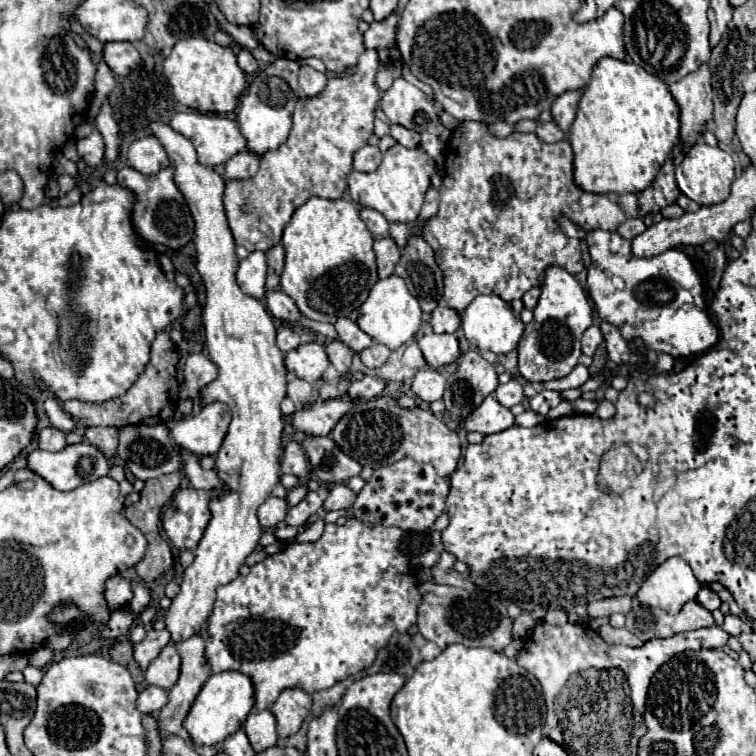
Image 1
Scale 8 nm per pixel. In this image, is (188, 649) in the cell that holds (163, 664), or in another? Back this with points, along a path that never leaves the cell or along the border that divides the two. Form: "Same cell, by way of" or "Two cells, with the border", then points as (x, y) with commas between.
Two cells, with the border (168, 691), (177, 683), (177, 680), (180, 676), (180, 656), (177, 652), (175, 643)

